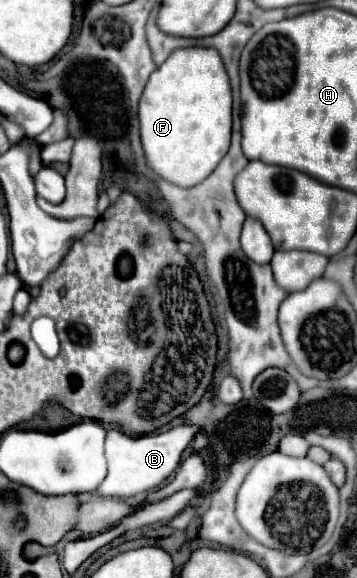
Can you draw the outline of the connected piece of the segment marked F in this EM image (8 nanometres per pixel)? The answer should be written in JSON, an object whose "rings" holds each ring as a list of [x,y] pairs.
{"rings":[[[180,48],[156,68],[140,98],[140,136],[152,170],[190,188],[208,178],[226,156],[232,136],[232,86],[214,48]]]}

